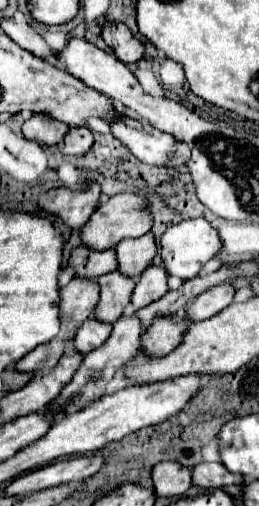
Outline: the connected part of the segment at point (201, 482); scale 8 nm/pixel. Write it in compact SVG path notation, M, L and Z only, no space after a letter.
M199 463L197 467L193 467L193 485L205 489L219 489L233 483L241 485L243 475L233 475L225 469L223 463Z

